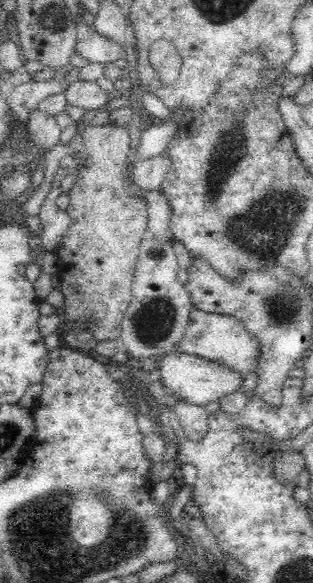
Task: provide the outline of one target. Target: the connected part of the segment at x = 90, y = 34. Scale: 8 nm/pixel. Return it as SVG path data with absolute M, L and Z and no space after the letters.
M76 23L77 40L75 52L89 63L109 63L125 59L126 45L110 41L100 35L93 26L86 23Z

